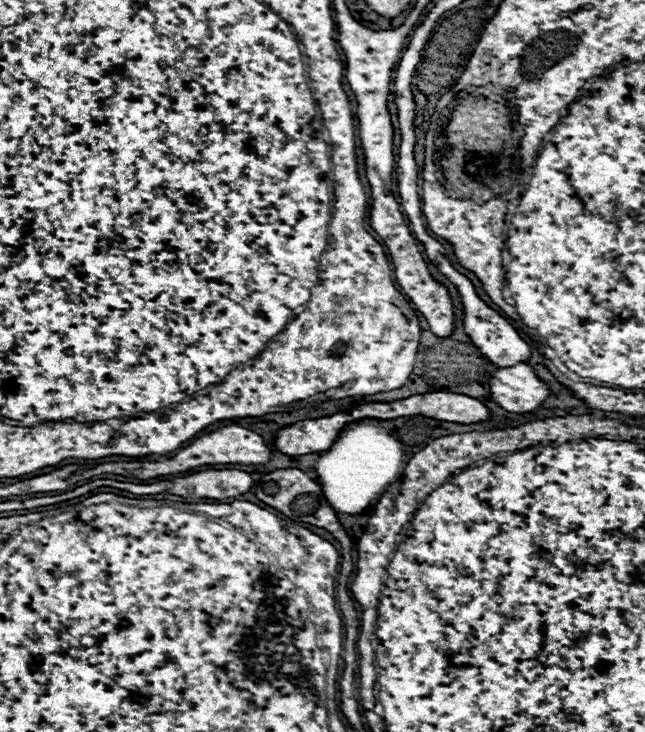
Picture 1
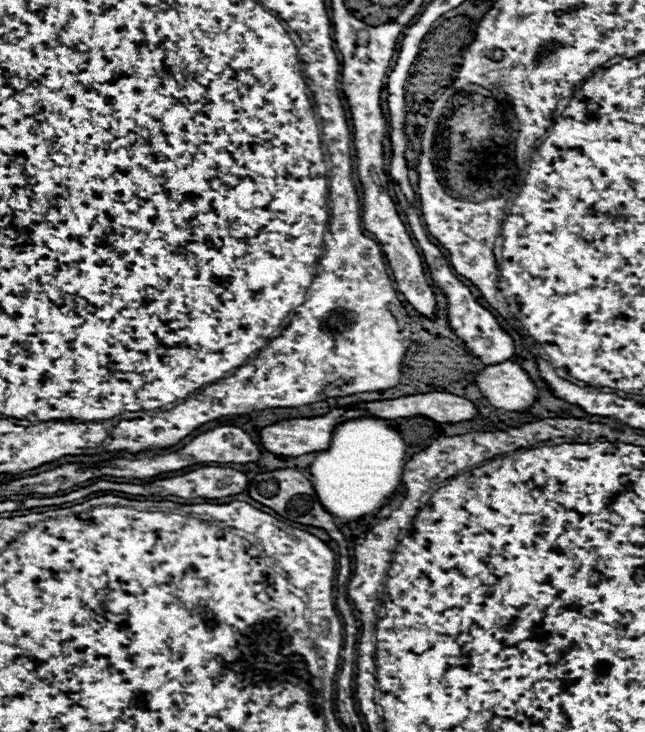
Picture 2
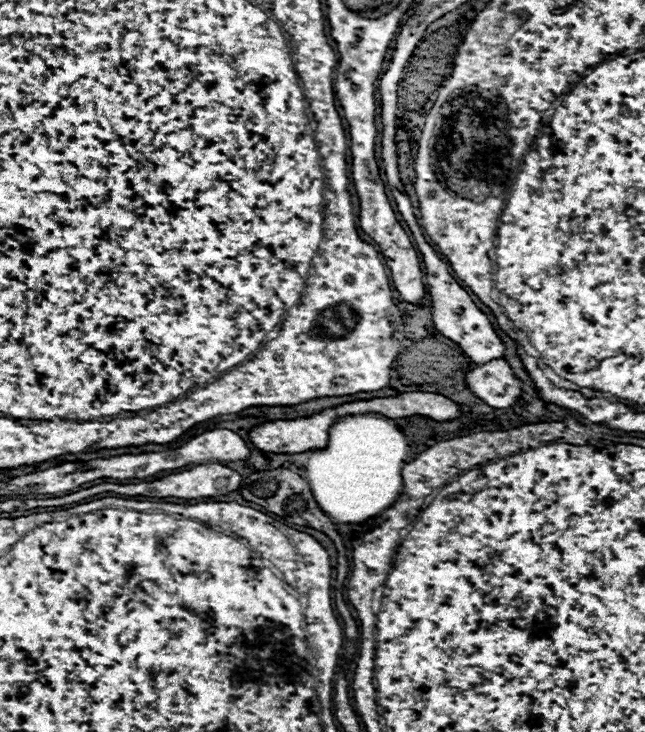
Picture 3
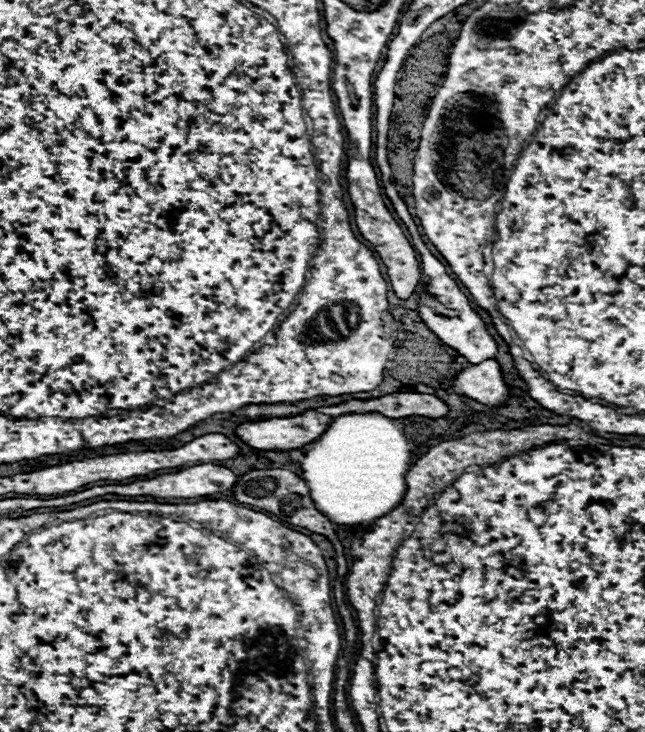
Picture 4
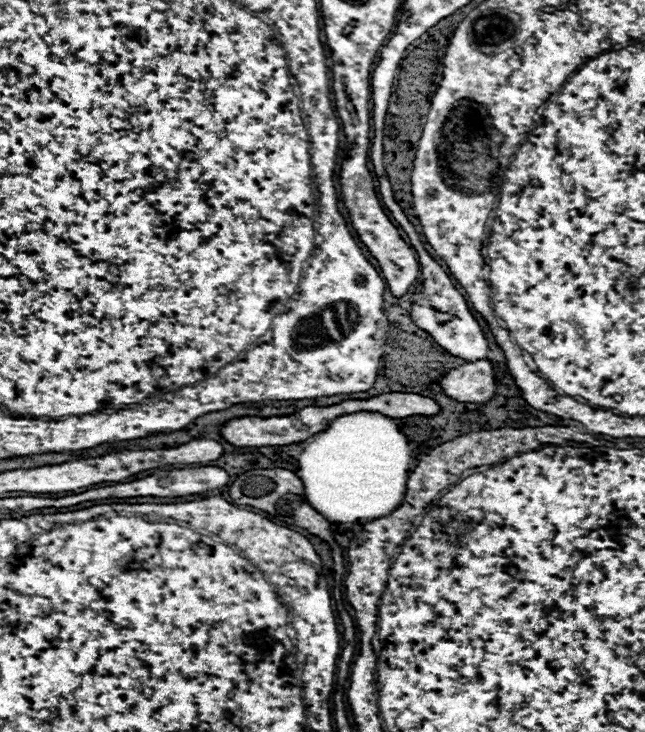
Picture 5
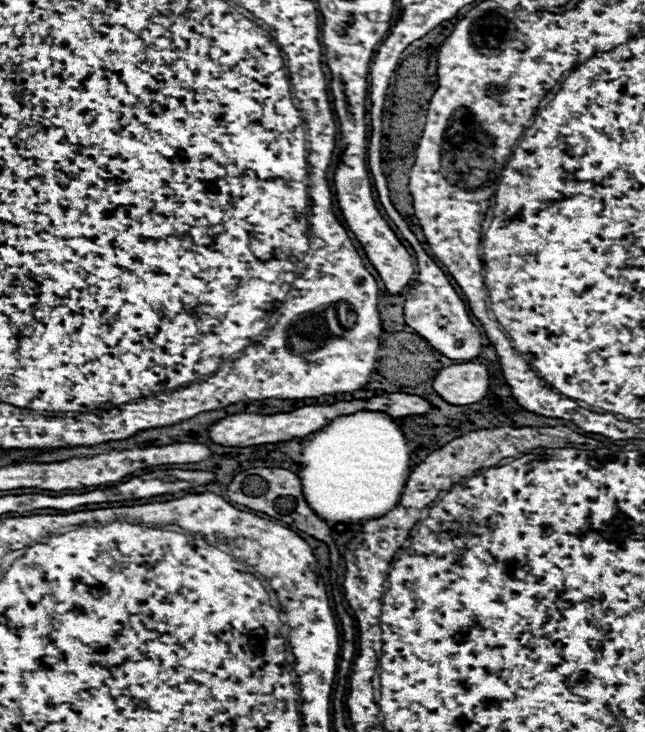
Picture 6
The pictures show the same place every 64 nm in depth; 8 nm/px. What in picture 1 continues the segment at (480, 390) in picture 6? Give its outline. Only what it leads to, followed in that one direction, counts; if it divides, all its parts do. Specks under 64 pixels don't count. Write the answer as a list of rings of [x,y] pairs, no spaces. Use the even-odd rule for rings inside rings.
[[[528,364],[498,368],[490,376],[488,386],[492,392],[492,400],[514,414],[534,410],[550,396],[548,386],[536,376],[532,366]]]

